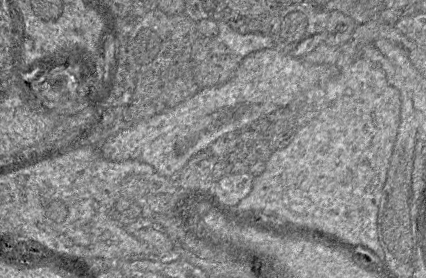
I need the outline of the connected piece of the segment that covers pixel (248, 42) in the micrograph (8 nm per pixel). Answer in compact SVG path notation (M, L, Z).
M218 21L217 39L239 57L246 57L250 53L274 48L274 41L270 34L248 33L235 31L225 21Z

